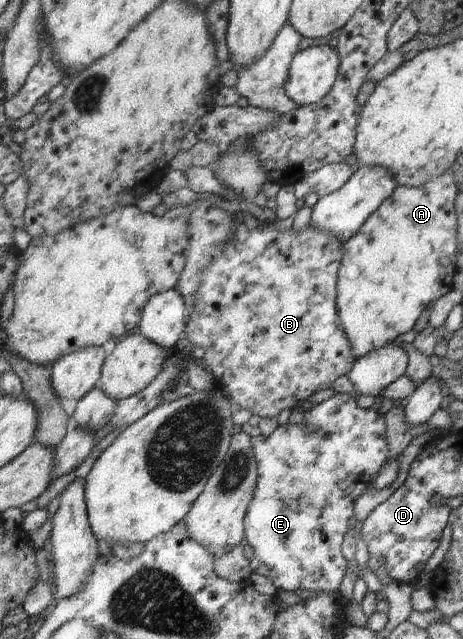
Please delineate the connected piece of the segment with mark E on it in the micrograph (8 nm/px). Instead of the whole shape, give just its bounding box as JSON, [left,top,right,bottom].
[244,393,389,593]

